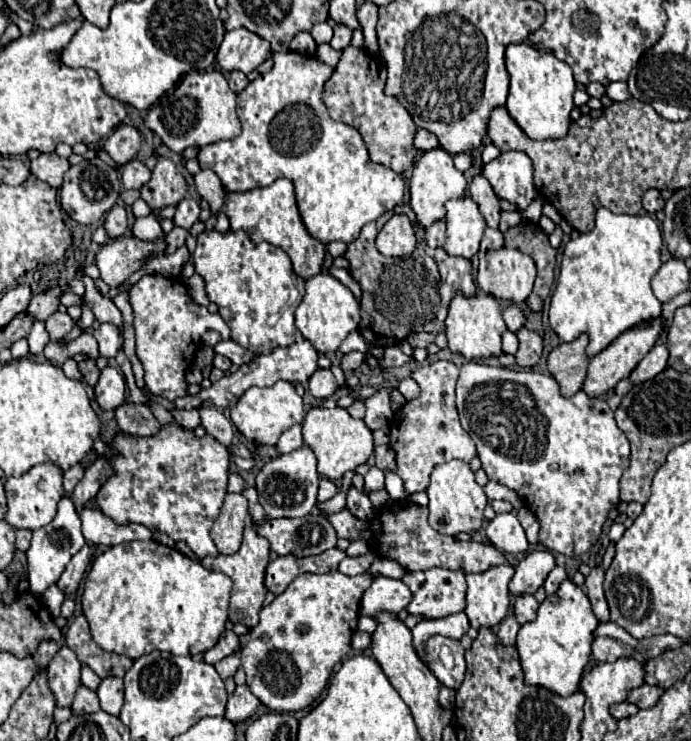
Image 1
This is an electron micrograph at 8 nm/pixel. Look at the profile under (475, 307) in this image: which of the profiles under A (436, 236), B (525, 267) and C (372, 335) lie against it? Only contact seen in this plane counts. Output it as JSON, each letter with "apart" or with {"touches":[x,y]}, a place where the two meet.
{"A":"apart","B":{"touches":[489,294]},"C":{"touches":[449,303]}}

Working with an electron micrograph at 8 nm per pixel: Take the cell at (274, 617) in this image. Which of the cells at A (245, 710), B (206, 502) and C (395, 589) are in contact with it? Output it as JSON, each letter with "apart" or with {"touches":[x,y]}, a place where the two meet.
{"A":{"touches":[253,693]},"B":"apart","C":{"touches":[363,594]}}

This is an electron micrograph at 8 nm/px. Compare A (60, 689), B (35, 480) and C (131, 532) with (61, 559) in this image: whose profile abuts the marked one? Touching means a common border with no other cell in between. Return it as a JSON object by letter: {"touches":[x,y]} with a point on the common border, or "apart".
{"A":"apart","B":{"touches":[53,517]},"C":{"touches":[81,527]}}

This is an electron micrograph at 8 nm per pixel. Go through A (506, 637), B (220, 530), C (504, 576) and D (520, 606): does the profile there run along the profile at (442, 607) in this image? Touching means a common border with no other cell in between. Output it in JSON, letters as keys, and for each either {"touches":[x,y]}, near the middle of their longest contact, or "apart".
{"A":"apart","B":"apart","C":{"touches":[466,592]},"D":"apart"}

